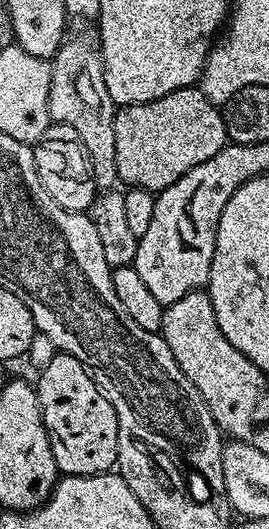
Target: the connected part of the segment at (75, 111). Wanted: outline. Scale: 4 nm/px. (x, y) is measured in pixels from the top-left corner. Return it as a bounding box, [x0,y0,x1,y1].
[49,25,118,191]

